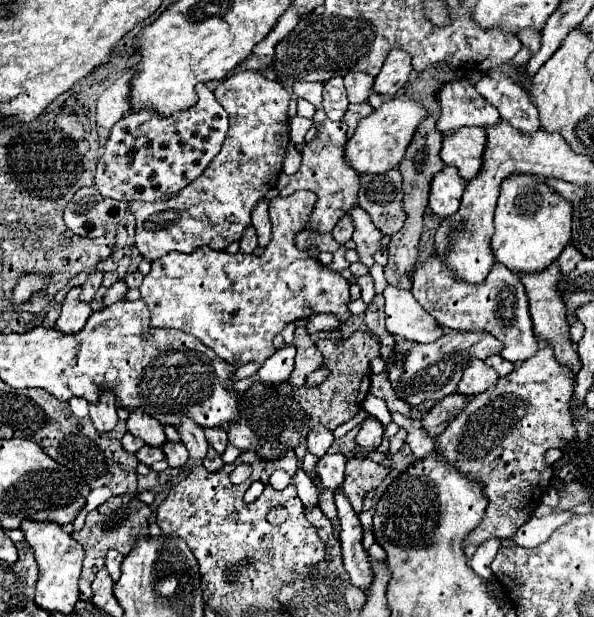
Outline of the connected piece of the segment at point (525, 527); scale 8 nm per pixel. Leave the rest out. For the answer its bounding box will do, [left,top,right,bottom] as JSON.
[514,510,574,548]

